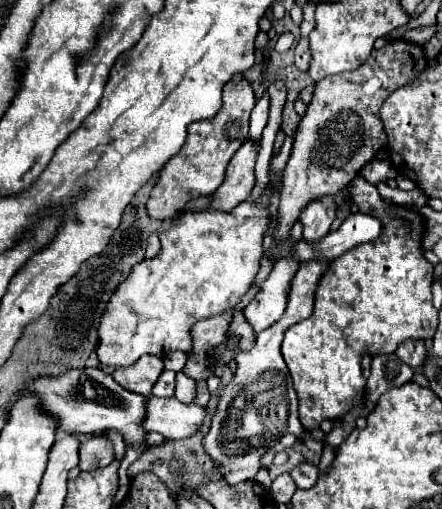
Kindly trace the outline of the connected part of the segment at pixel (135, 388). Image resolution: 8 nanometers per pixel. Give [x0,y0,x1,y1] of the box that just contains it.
[113,356,163,396]

